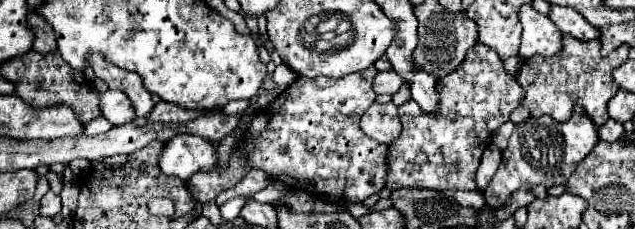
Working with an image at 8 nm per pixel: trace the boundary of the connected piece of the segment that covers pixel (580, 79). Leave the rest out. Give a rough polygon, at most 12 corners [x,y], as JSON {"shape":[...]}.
{"shape":[[563,36],[559,56],[517,76],[533,118],[575,106],[601,126],[619,86],[599,40]]}

